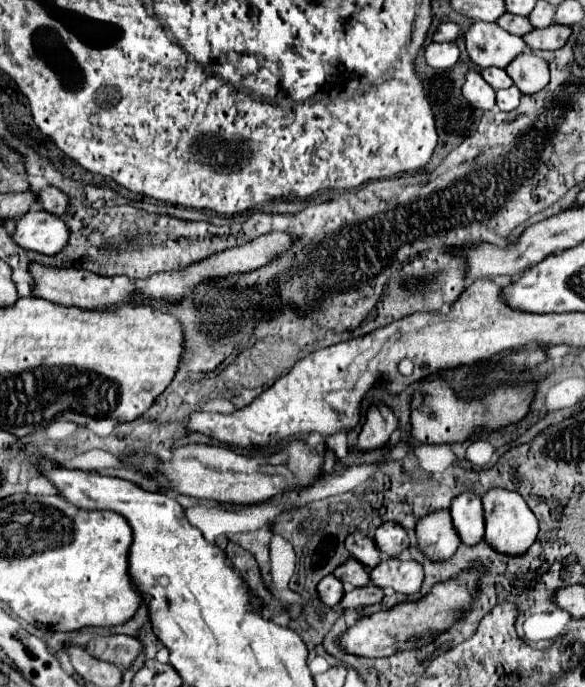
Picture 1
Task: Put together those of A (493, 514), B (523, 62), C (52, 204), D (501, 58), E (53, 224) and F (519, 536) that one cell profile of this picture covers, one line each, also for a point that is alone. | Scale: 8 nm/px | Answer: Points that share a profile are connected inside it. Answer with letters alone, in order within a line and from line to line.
A F
B
C
D
E

